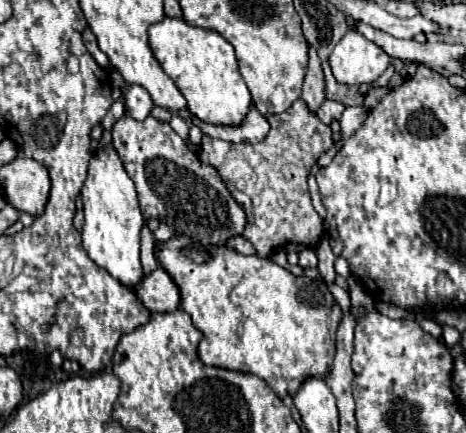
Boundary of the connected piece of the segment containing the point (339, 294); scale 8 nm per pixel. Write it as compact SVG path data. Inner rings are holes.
M330 283L328 285L330 287L330 291L332 291L332 295L334 295L334 299L338 301L338 305L344 309L344 313L352 313L352 305L350 305L350 295L344 291L344 289L340 289L336 283Z

